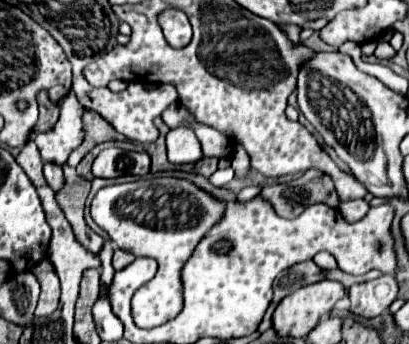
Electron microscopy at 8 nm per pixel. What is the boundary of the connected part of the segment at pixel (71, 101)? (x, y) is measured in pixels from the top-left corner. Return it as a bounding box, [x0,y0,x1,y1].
[37,94,83,164]

